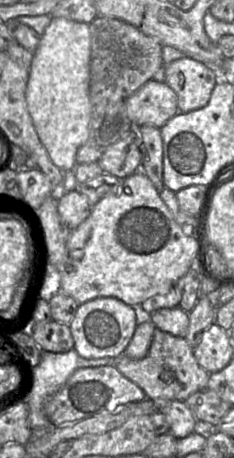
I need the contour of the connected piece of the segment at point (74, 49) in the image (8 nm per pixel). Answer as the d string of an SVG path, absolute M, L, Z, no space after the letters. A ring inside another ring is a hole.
M53 17L29 68L27 110L50 159L62 172L75 168L76 153L89 137L91 36L89 24Z

